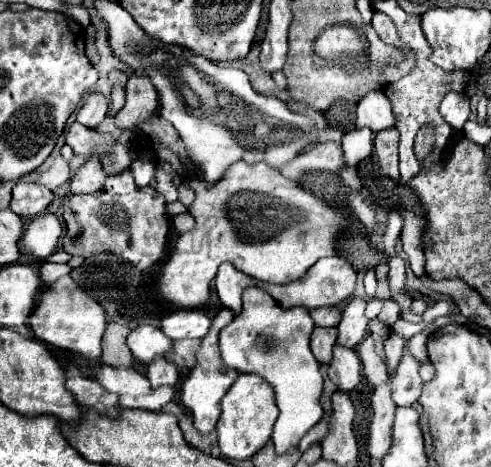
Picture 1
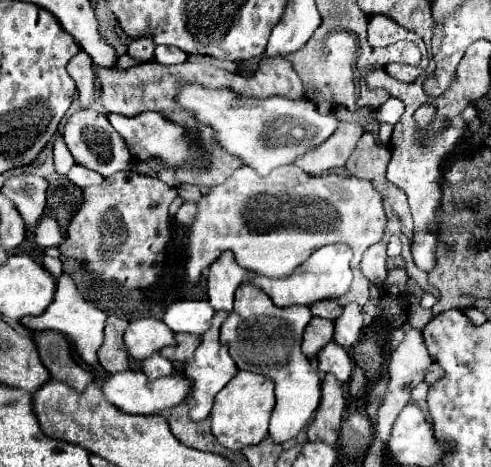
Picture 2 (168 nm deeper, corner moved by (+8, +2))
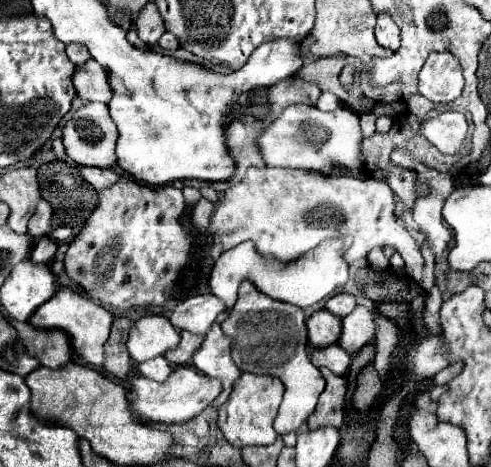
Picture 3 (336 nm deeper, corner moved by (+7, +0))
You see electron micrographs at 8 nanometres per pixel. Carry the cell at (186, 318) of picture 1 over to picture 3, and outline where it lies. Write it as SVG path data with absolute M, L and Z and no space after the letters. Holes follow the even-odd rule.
M199 294L193 298L187 298L185 302L181 302L173 314L171 314L171 324L177 330L187 330L191 334L201 334L205 336L211 328L211 324L215 322L215 318L225 312L225 304L223 300L219 300L213 294Z

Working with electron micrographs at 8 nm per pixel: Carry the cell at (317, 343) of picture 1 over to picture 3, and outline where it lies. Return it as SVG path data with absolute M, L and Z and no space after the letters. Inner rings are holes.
M317 310L307 320L307 330L309 330L309 344L313 348L335 344L341 334L341 318L333 316L329 310Z

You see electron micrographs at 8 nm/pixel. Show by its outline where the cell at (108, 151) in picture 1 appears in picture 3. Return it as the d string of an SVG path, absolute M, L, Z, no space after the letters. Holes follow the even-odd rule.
M85 104L79 108L63 128L63 146L67 156L77 162L79 166L97 166L97 168L111 168L117 164L115 158L115 142L117 142L117 126L113 124L107 104Z

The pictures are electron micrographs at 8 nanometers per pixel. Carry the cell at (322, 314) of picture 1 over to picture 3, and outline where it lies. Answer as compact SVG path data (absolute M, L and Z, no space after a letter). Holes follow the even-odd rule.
M347 292L331 296L325 304L325 308L329 312L333 312L335 316L339 316L339 318L345 318L349 312L353 312L355 306L357 306L357 298L353 294L347 294Z

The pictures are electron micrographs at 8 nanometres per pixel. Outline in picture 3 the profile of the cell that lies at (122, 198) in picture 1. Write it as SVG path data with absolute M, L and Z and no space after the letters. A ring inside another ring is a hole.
M121 178L99 194L99 206L71 240L65 254L65 272L91 298L119 310L161 306L171 298L179 272L189 260L191 234L179 222L185 210L183 192L175 186L145 186Z

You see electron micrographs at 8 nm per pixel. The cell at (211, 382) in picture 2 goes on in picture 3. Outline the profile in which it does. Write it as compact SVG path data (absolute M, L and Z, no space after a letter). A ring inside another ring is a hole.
M215 322L211 326L211 330L205 336L205 342L201 344L201 348L193 354L191 362L197 370L201 370L207 376L219 378L223 382L223 392L219 394L219 398L213 402L215 408L219 408L221 404L225 404L225 400L229 398L235 380L241 376L241 370L237 368L237 364L231 360L231 348L229 348L231 340L221 332L219 322Z

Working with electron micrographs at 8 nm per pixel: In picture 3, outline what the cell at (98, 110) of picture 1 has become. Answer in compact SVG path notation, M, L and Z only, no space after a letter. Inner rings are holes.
M69 44L69 46L65 46L65 52L67 52L67 56L69 56L69 60L73 64L83 64L83 62L87 62L91 58L83 44Z

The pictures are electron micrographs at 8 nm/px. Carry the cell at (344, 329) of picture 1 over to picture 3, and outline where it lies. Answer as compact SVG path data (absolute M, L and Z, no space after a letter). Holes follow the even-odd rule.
M357 306L351 314L343 318L343 332L339 344L349 352L359 352L365 344L369 344L377 334L377 322L371 310L365 306Z

